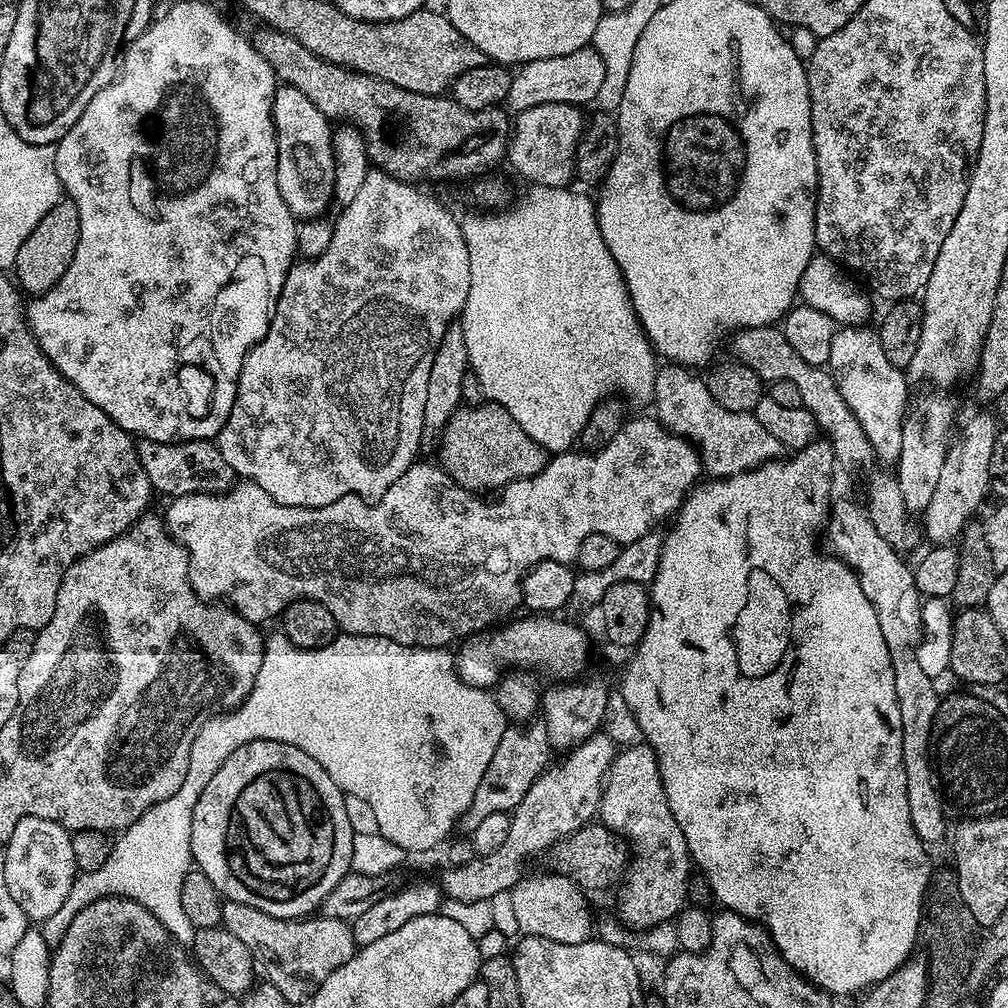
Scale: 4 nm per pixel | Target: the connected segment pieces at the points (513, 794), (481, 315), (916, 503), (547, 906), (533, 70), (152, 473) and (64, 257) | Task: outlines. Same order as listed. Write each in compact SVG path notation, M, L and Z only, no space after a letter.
M528 722L523 726L505 727L502 739L494 750L494 758L490 758L490 766L486 774L482 774L482 782L478 782L478 790L470 806L459 818L458 828L464 831L461 833L470 834L490 814L511 814L522 802L522 798L526 798L526 790L530 790L544 769L549 767L548 755L550 749L544 723Z
M533 184L527 190L529 192L513 208L492 210L487 214L480 214L484 216L472 216L468 221L466 219L463 221L466 250L470 254L470 294L464 303L462 323L466 334L469 369L477 376L483 395L489 401L505 408L510 418L514 418L514 422L518 422L518 426L521 426L530 438L534 438L534 442L542 445L545 452L559 454L569 451L579 441L582 426L586 426L592 411L609 393L619 393L629 401L630 399L651 401L658 357L653 352L652 345L648 343L648 337L640 329L640 320L632 309L624 279L598 230L595 203L591 199L587 200L580 192L572 192L571 187L547 188L541 184Z
M934 394L922 397L917 404L915 401L905 415L902 450L899 458L894 461L894 475L902 490L902 502L906 502L906 510L910 514L923 514L926 506L930 506L930 498L938 486L942 462L946 462L950 437L953 435L952 423L956 420L956 404L944 396L946 394Z
M546 872L521 877L508 894L510 910L524 936L545 937L566 945L580 945L594 934L594 921L586 904L585 891L560 873Z
M591 46L574 50L574 54L562 54L558 58L542 58L529 64L519 65L510 82L510 94L506 104L513 113L530 110L530 106L542 106L546 102L591 105L595 101L603 77L602 58Z
M141 439L136 453L157 493L165 492L168 498L189 496L199 492L227 492L234 483L232 467L222 458L219 447L210 440L177 440L174 444Z
M60 199L54 206L50 206L50 211L43 216L42 222L30 230L30 238L22 242L14 265L14 280L25 293L48 292L60 281L62 274L66 274L70 262L74 262L80 241L80 210L81 205L77 201Z

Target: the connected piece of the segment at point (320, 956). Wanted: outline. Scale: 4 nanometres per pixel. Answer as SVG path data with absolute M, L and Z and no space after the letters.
M224 900L222 906L221 925L245 943L263 975L265 972L265 979L293 1004L307 1001L338 966L355 955L358 948L351 925L344 920L325 916L278 919L233 900Z

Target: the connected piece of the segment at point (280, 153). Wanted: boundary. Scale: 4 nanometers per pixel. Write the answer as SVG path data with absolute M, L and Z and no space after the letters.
M289 84L277 87L272 99L272 121L276 131L276 173L282 202L286 202L297 221L323 217L324 207L334 200L333 125L302 90L294 90Z

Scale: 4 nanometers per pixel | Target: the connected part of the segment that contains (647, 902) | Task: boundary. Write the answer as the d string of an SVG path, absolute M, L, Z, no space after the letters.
M647 742L639 743L632 744L629 748L621 747L617 751L604 778L598 813L599 823L616 835L625 837L630 845L628 866L618 884L620 893L616 896L616 908L620 911L620 923L632 930L649 929L679 916L681 908L685 907L688 900L690 883L690 857L686 846L686 834L682 834L682 826L678 826L678 822L674 822L674 814L670 814L654 750Z

